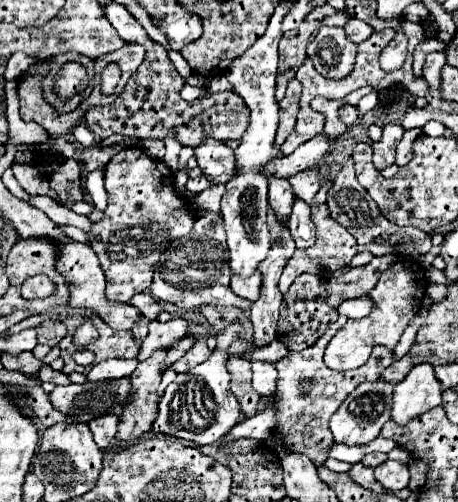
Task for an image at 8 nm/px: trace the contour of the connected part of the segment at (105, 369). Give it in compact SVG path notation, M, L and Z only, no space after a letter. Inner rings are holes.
M103 360L95 364L85 376L87 380L113 380L129 376L135 370L135 360Z

